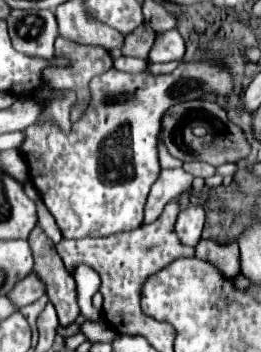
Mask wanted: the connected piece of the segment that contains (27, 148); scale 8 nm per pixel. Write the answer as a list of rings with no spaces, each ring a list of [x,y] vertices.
[[[183,62],[171,74],[151,74],[149,70],[131,74],[109,68],[89,82],[91,100],[83,116],[71,124],[71,130],[65,132],[57,122],[45,118],[47,104],[41,106],[41,114],[35,124],[23,130],[23,144],[17,148],[29,166],[29,180],[35,190],[41,194],[47,210],[55,218],[63,238],[81,240],[81,238],[99,238],[123,230],[133,230],[143,224],[143,206],[145,198],[159,178],[159,124],[161,114],[177,102],[203,98],[213,94],[231,92],[231,76],[227,70],[217,68],[209,62]]]

